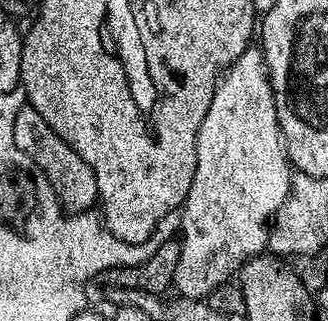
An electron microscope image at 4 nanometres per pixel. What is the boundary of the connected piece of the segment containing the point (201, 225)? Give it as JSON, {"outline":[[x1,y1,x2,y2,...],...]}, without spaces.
{"outline":[[251,47,245,49,237,59,235,59,226,72,218,78,218,86,214,89,212,103,208,107,208,115,204,115,204,123,200,123,200,131,196,135,196,175,192,175,192,187,188,187,186,202,182,204,182,226,180,230,180,259,176,263,176,275,174,276,173,288,177,296,187,297,188,299,203,300,209,293,216,291,216,287,227,284,230,277,239,272,242,266,252,258,259,256,267,248,270,231,269,224,273,221,276,211,288,199,290,194,290,174,292,166,290,158,286,156,286,145,282,142,282,132,278,126,278,116,276,115,276,99,272,91,270,82,270,72,266,66,266,56,262,54,261,48]]}

